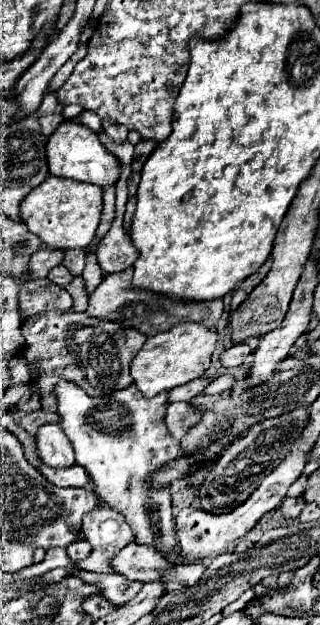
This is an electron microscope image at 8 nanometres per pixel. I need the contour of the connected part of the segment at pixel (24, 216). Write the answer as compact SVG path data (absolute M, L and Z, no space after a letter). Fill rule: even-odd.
M49 175L21 201L21 223L53 249L85 249L97 231L103 209L103 193L93 183L61 179Z

